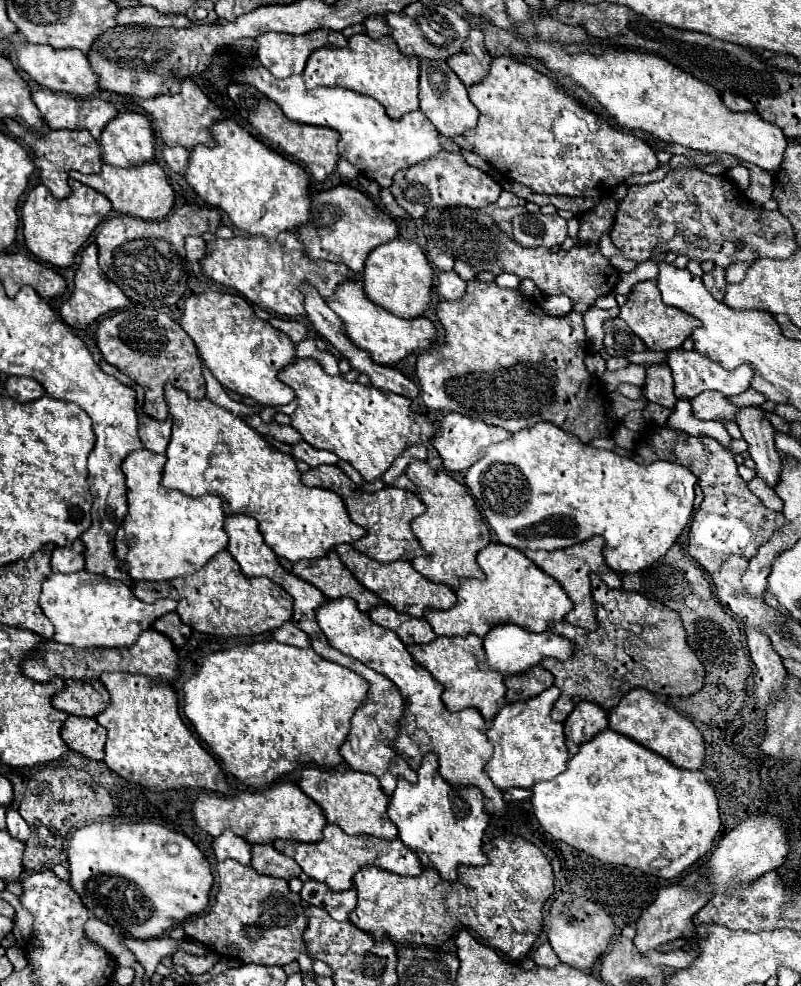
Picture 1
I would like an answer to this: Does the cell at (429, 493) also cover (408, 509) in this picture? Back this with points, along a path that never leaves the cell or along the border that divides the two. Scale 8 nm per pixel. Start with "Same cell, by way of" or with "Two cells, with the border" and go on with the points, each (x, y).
Two cells, with the border (411, 561), (418, 556), (427, 555), (411, 527), (411, 523), (426, 511), (426, 505), (416, 493)

